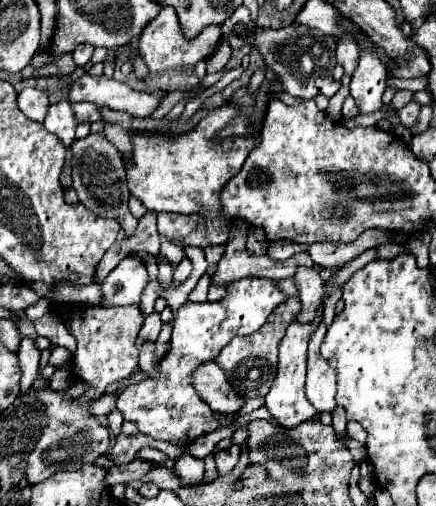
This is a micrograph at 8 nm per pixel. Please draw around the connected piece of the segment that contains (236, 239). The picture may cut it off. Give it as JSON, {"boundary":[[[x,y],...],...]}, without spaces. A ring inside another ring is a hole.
{"boundary":[[[234,220],[230,228],[230,238],[226,242],[226,252],[218,262],[218,270],[212,276],[212,284],[226,286],[232,280],[246,278],[246,276],[264,276],[270,280],[292,278],[298,266],[316,268],[308,254],[296,254],[290,260],[276,262],[268,256],[252,256],[246,252],[246,234],[248,224],[244,220]]]}

